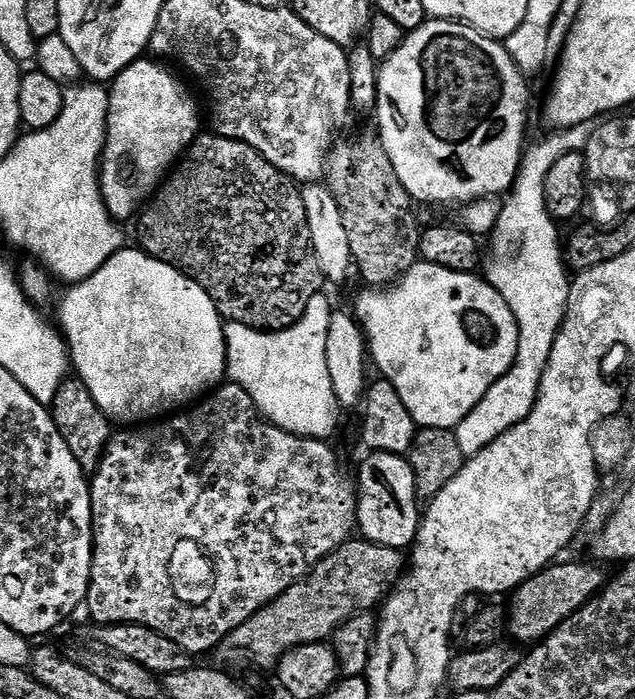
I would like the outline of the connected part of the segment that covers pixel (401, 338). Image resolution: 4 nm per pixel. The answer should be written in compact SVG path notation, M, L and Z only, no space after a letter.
M417 262L394 286L364 290L356 300L354 315L366 337L371 363L381 377L398 390L398 398L420 428L451 428L482 402L486 390L512 369L518 354L518 326L510 306L487 279L470 272L455 272L442 266Z

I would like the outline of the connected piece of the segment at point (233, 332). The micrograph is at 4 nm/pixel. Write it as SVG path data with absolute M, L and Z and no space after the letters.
M327 295L310 298L310 306L291 328L283 332L257 332L245 324L229 323L226 328L228 345L227 375L231 383L236 384L256 403L256 408L264 419L282 430L296 436L307 436L310 440L328 440L336 428L336 400L334 387L330 382L330 373L326 366L326 330L330 330L330 318L334 311L328 305Z

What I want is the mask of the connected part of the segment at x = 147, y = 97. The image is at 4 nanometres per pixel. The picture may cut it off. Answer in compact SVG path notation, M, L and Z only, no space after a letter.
M141 58L126 66L111 81L108 88L108 121L104 152L100 156L100 193L106 210L117 222L125 222L137 215L156 194L169 172L187 152L188 147L201 135L200 112L196 100L184 89L180 80L175 80L155 59Z

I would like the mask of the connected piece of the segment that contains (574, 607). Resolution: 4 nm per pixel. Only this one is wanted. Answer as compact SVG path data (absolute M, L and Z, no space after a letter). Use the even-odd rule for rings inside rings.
M553 563L551 566L525 580L519 588L515 589L512 600L512 612L507 613L506 628L510 633L511 639L521 645L531 645L539 642L545 636L549 636L561 622L577 612L579 608L588 603L593 596L597 595L605 587L606 579L592 564L560 564ZM532 640L532 641L531 641ZM524 643L524 644L523 644Z

